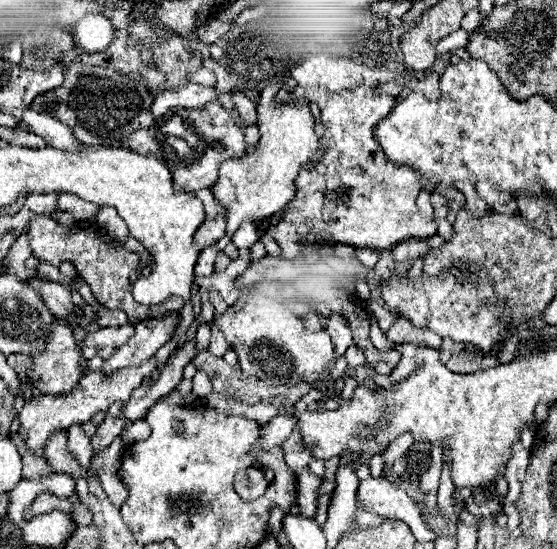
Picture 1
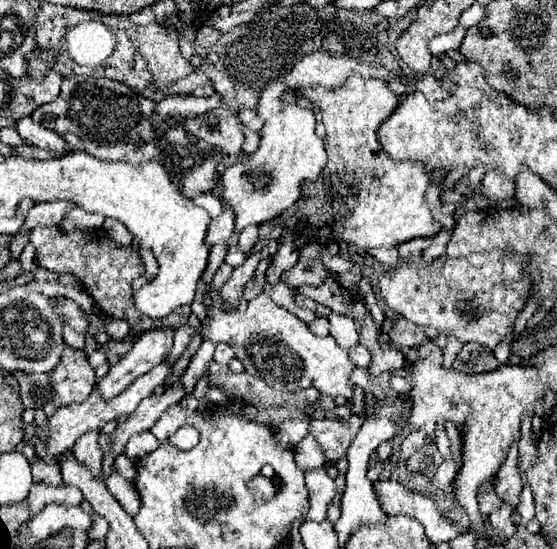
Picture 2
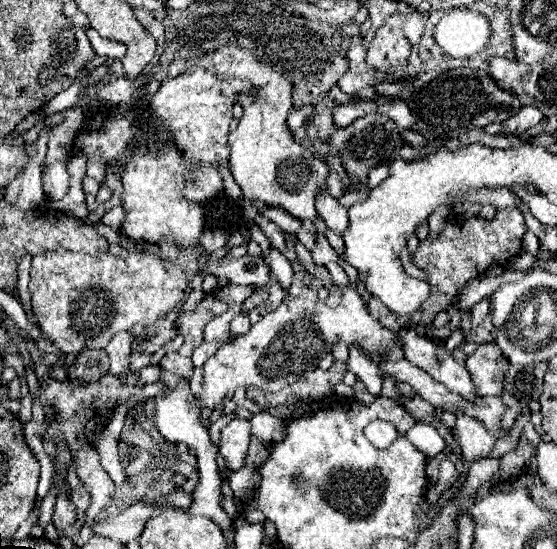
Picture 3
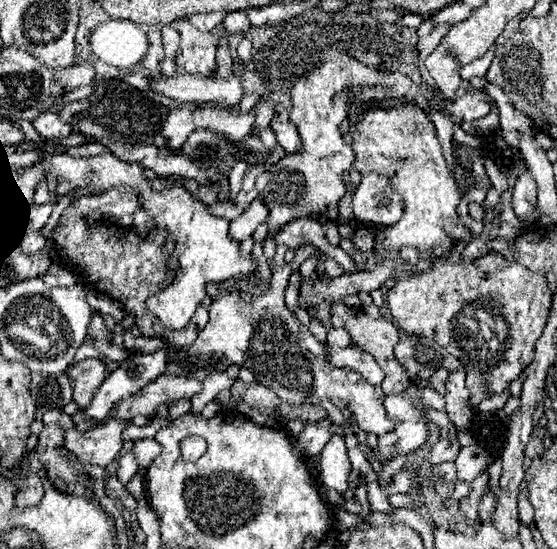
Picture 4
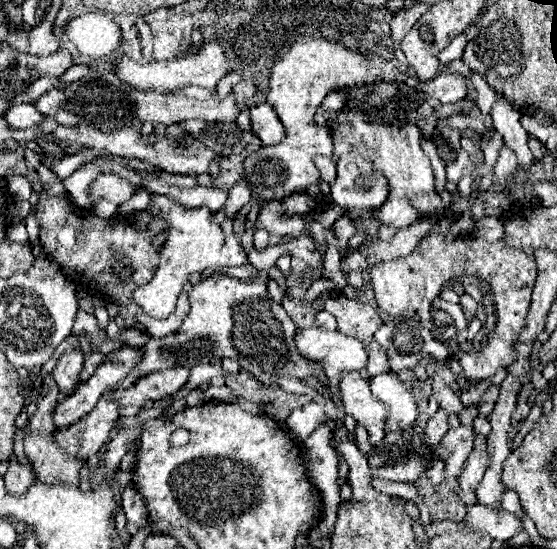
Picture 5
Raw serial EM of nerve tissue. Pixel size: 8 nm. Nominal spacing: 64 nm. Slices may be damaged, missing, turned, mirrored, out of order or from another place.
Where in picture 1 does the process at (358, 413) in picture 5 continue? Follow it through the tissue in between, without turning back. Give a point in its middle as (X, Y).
(271, 342)

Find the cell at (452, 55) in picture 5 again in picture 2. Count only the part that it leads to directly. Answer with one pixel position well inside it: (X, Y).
(445, 42)

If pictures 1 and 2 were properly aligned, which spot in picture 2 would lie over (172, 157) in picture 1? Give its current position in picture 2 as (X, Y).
(172, 164)

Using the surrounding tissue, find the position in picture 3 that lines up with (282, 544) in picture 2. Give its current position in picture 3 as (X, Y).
(286, 540)

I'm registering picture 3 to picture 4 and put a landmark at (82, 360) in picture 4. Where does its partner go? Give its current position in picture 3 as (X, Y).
(491, 351)

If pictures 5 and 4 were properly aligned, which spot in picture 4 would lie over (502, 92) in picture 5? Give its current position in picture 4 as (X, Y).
(526, 112)

